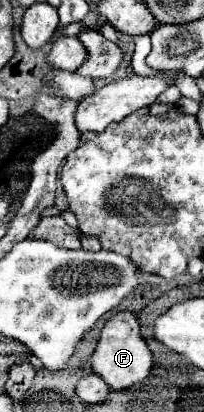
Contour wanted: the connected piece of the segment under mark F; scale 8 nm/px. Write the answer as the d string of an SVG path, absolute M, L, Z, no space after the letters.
M119 312L103 328L101 340L91 358L93 370L111 386L111 390L127 390L129 386L145 380L153 368L153 352L141 336L141 324L135 314Z

